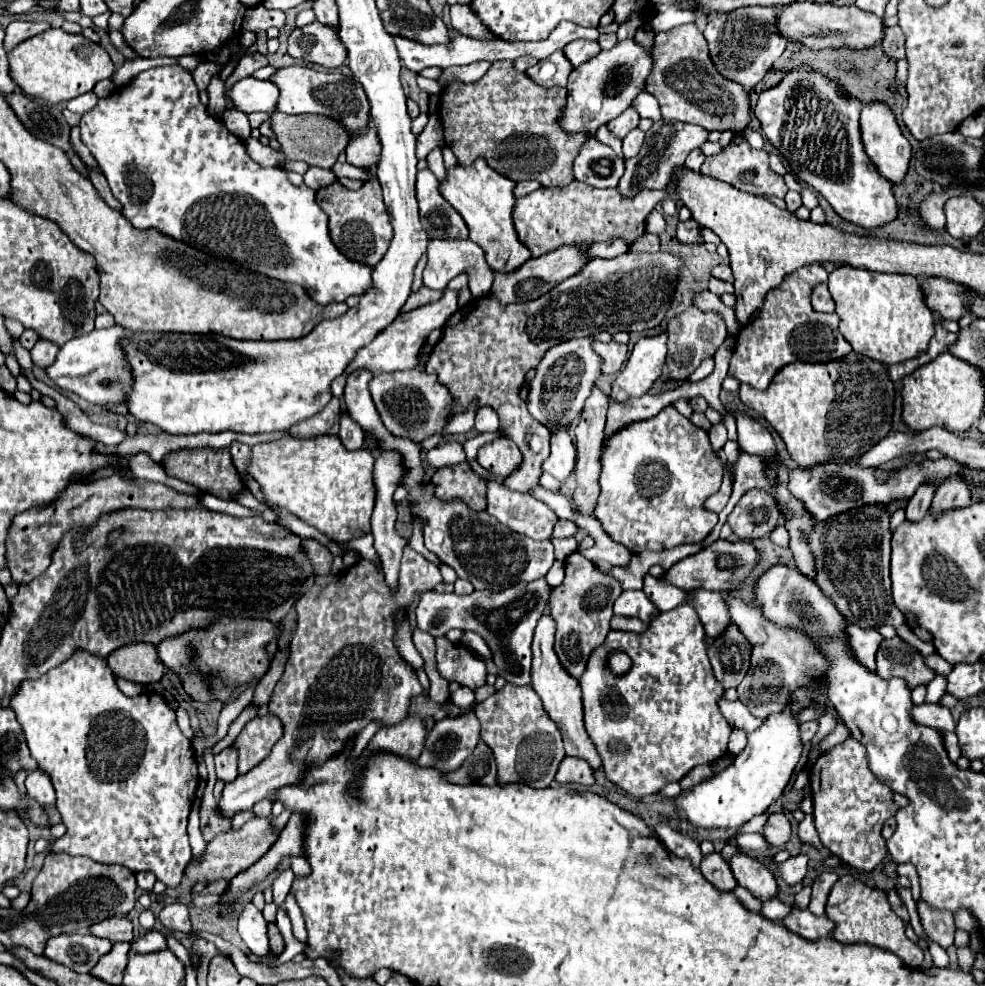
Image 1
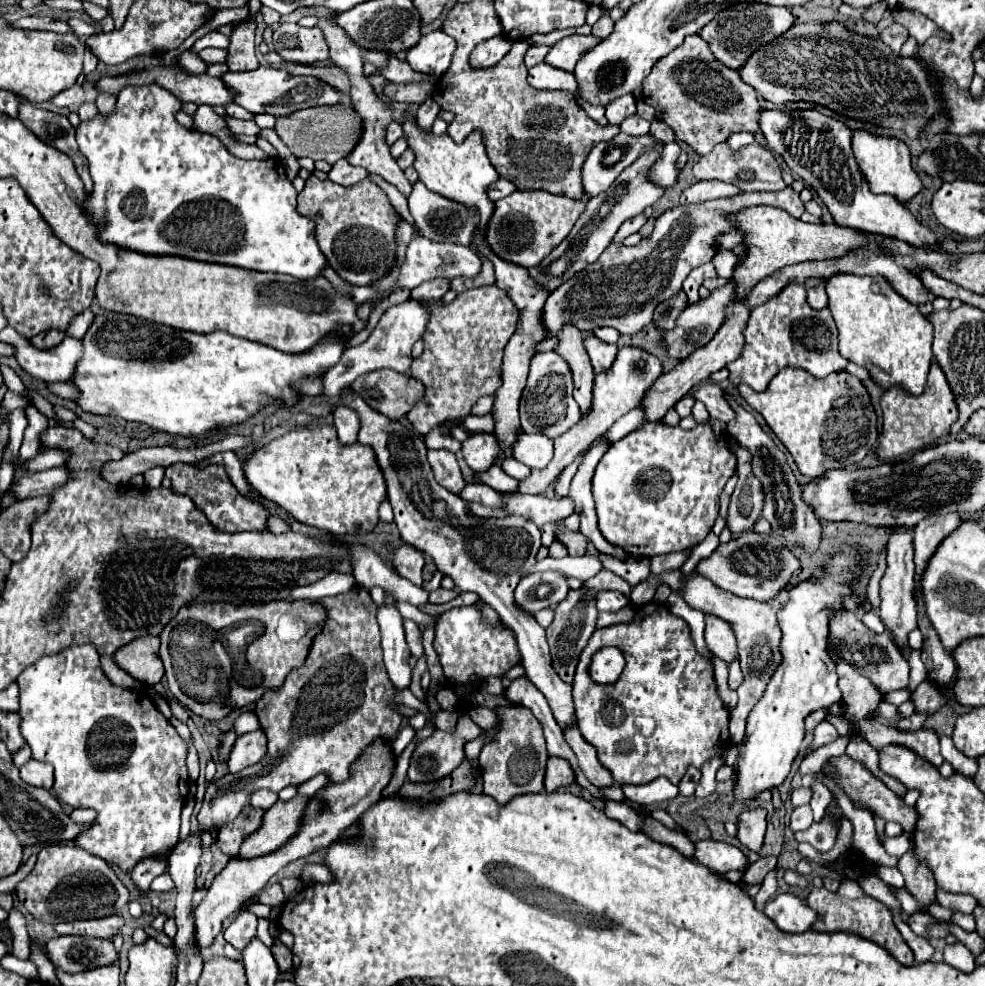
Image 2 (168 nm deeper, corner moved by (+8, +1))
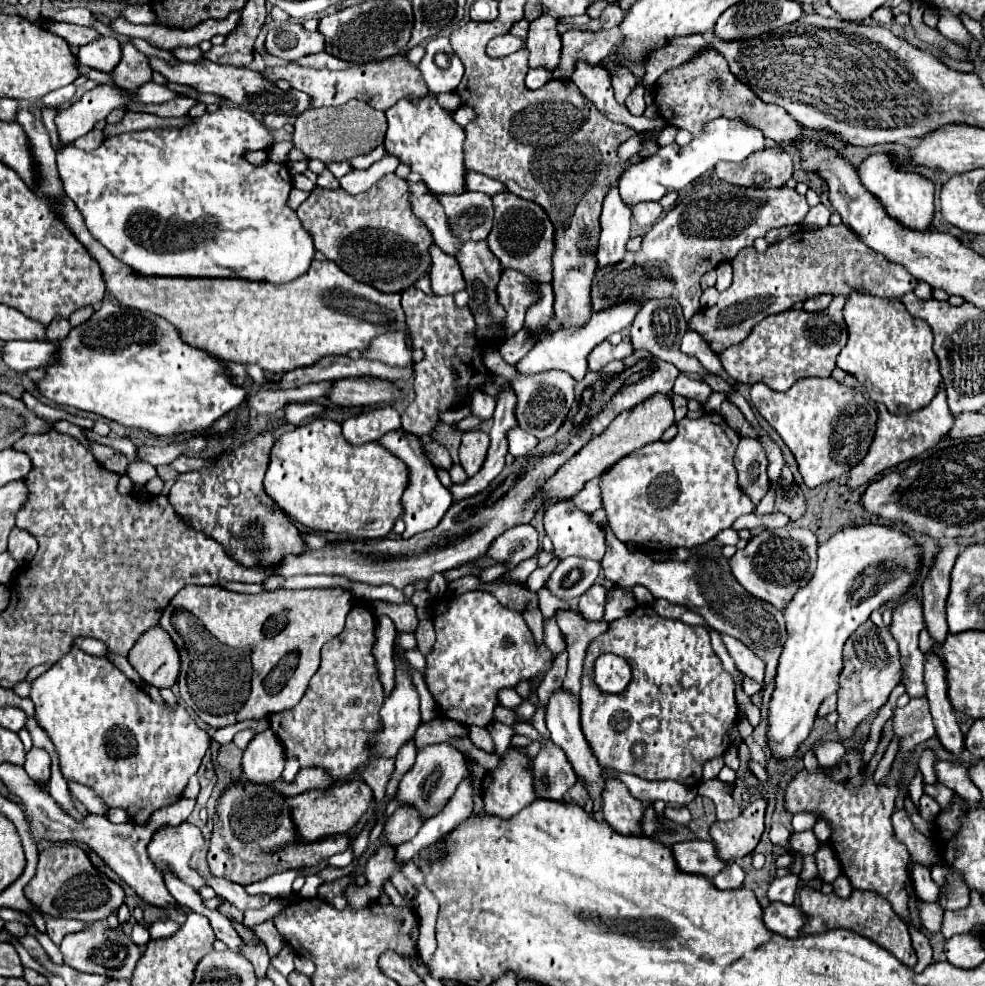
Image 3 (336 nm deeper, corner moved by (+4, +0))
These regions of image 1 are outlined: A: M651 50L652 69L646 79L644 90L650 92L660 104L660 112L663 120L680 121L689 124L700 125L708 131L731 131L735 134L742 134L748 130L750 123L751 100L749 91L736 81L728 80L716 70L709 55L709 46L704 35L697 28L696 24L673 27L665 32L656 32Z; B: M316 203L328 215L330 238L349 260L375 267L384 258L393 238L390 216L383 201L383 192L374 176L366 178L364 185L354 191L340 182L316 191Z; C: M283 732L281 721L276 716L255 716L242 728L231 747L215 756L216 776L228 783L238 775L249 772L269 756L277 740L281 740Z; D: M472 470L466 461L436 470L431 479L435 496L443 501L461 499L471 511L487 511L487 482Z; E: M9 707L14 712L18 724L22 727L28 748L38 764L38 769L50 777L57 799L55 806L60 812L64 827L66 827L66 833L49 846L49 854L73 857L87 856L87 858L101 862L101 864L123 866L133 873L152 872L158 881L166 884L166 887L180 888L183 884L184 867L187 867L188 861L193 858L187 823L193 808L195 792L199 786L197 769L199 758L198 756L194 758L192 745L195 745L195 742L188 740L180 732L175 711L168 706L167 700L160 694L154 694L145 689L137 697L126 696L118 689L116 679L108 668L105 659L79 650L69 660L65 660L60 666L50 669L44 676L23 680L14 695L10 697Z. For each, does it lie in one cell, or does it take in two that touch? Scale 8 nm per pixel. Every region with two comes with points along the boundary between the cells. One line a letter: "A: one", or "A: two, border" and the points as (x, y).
A: one
B: one
C: two, border (230, 747), (235, 750), (236, 771), (239, 774)
D: one
E: one

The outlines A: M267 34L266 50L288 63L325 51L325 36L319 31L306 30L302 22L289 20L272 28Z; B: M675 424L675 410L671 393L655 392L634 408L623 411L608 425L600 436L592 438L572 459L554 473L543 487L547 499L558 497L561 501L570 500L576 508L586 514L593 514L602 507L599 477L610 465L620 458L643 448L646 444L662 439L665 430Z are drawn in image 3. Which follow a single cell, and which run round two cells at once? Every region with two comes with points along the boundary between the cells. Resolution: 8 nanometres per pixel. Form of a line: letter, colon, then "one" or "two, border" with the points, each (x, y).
A: one
B: two, border (598, 477), (590, 479), (570, 499)

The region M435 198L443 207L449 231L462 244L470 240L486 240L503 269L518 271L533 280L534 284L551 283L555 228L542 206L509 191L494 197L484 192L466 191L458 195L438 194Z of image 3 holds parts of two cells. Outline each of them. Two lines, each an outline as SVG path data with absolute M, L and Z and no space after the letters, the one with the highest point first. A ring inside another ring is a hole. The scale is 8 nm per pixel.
M466 191L458 195L438 194L435 195L435 198L443 207L449 231L452 231L452 234L462 244L470 240L486 240L493 227L494 208L490 196L484 194L484 192Z
M502 192L491 197L494 215L493 227L486 242L492 255L500 260L503 269L518 271L537 283L553 280L553 255L555 252L555 228L546 211L533 200L525 200L512 192Z

